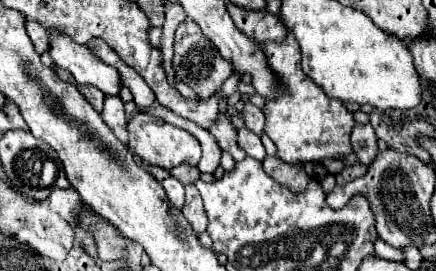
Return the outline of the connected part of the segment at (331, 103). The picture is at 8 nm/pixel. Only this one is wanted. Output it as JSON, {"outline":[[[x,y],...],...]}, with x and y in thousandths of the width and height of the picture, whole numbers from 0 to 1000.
{"outline":[[[661,114],[647,151],[592,159],[592,173],[606,188],[615,247],[628,262],[651,328],[633,365],[615,365],[601,402],[610,424],[606,483],[633,528],[638,579],[656,601],[702,601],[771,572],[798,572],[807,557],[803,483],[812,469],[812,432],[803,410],[794,410],[789,380],[775,365],[752,365],[743,336],[734,336],[734,321],[693,269],[688,166],[679,144],[670,144],[670,122]]]}

